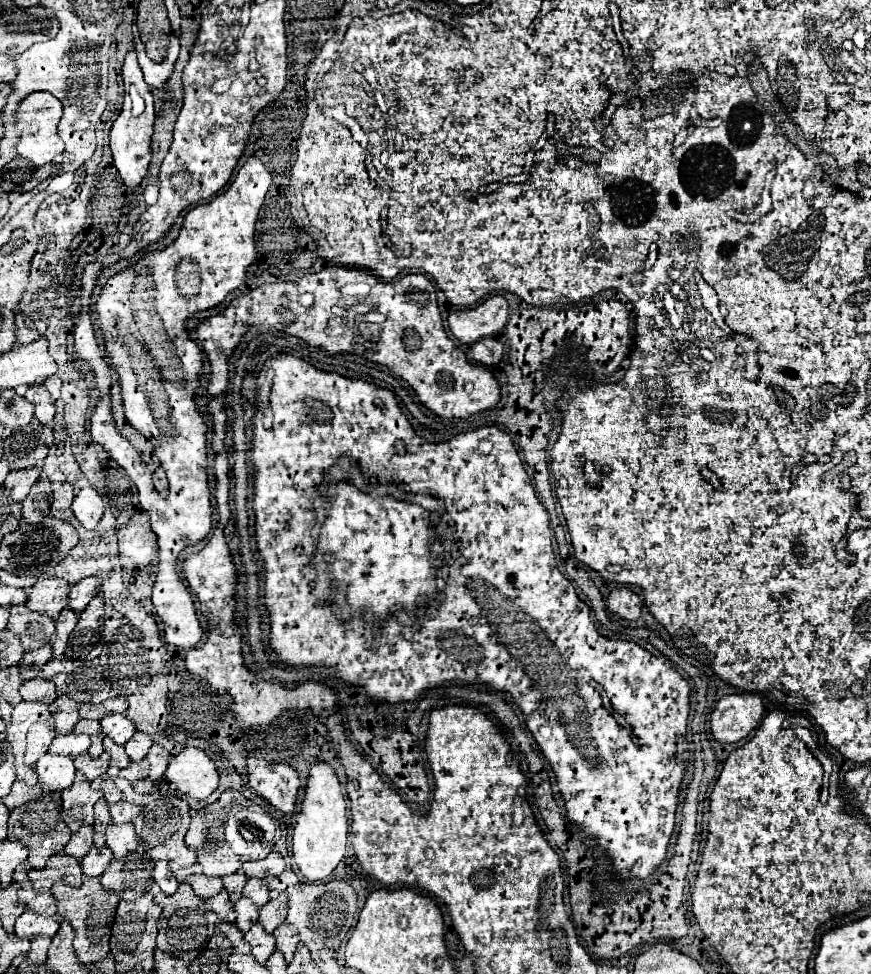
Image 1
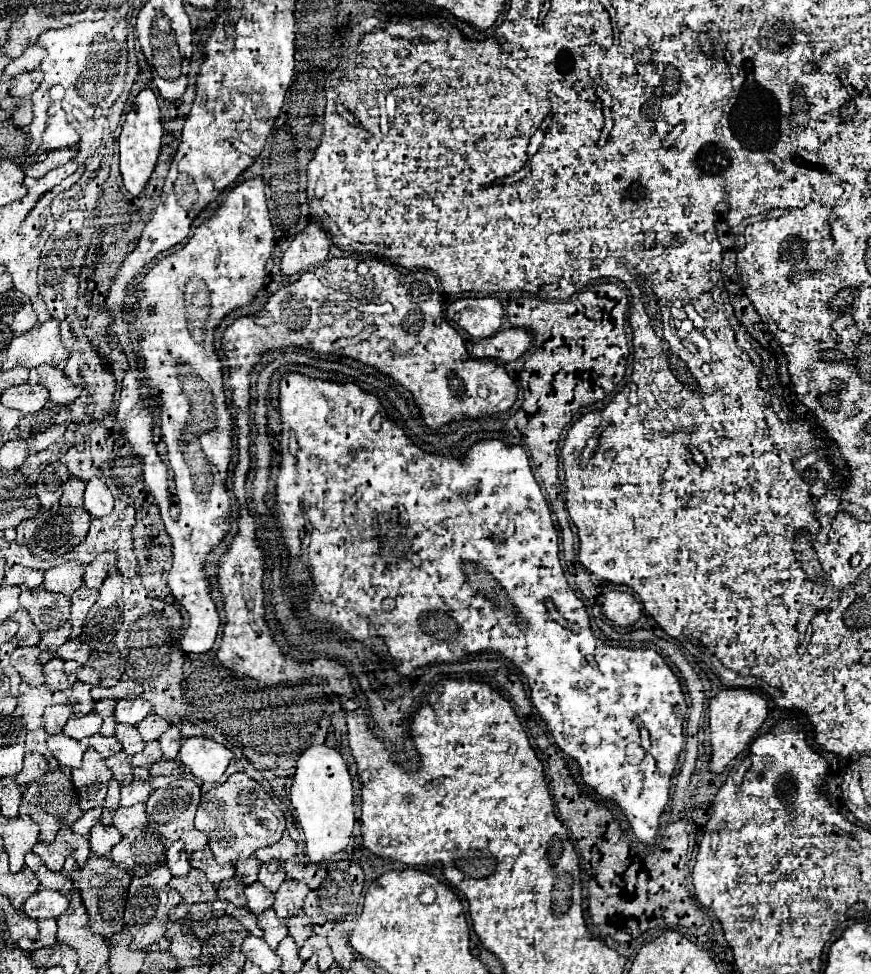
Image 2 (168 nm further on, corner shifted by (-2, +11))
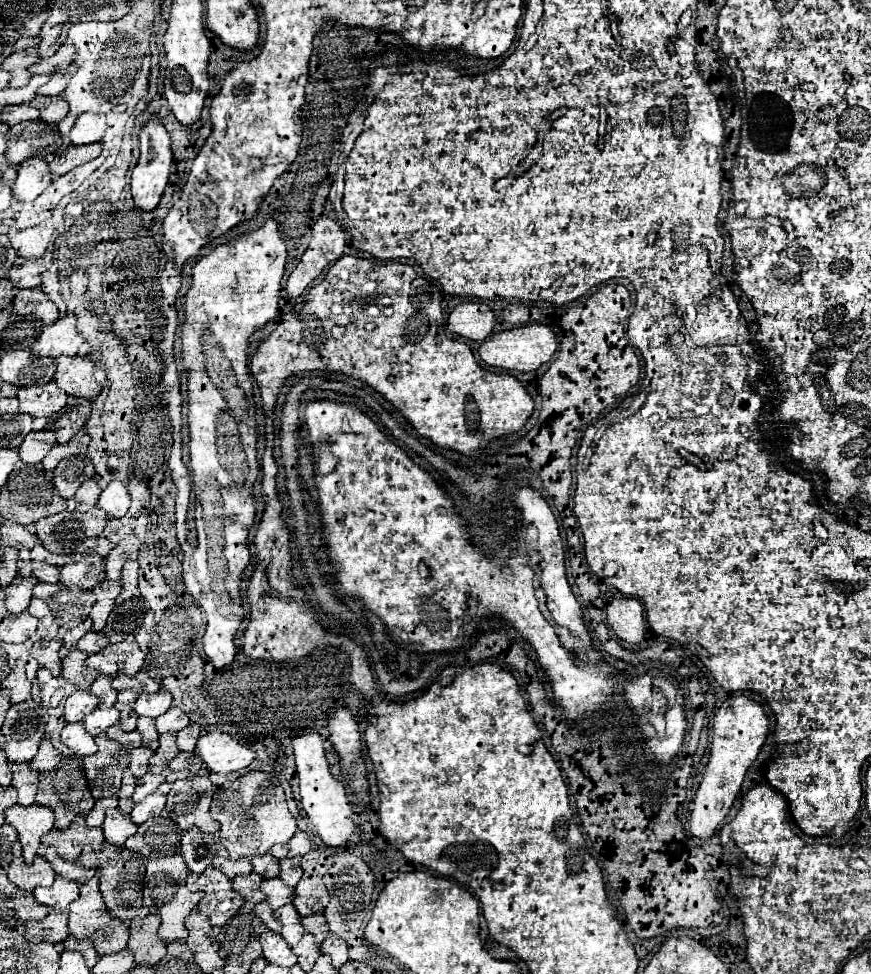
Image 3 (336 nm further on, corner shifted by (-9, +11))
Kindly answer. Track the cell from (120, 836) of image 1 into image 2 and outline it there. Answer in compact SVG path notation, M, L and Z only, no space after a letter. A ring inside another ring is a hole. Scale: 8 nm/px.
M140 802L140 804L134 804L130 808L124 808L120 806L116 810L116 816L114 816L114 824L116 828L122 832L122 834L128 834L130 830L134 828L140 828L148 822L148 814L146 814L146 802Z

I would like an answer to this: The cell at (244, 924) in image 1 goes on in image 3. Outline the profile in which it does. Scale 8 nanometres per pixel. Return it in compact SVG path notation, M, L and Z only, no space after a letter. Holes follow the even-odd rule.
M279 878L263 880L261 882L261 892L267 896L267 902L269 902L271 910L277 910L277 908L293 902L293 896L295 896L295 890L289 888L287 884L283 884L283 880L279 880Z

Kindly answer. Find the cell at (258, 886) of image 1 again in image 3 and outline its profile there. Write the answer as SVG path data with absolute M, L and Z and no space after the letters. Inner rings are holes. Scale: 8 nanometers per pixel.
M291 858L279 860L279 878L283 878L283 882L287 882L287 886L295 886L299 882L301 874L303 874L303 870L297 864L297 860L291 860Z

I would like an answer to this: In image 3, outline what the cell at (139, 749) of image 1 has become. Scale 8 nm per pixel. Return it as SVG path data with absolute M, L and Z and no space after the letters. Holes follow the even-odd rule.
M169 708L165 714L161 714L157 720L157 732L165 734L165 732L179 732L181 728L185 728L189 724L189 716L179 710L179 708Z

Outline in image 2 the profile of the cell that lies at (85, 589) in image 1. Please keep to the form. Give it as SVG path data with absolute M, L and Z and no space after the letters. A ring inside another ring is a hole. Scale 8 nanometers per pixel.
M100 554L94 562L90 562L86 566L86 574L84 574L84 584L88 588L100 588L104 578L108 576L110 566L114 566L116 562L116 554Z

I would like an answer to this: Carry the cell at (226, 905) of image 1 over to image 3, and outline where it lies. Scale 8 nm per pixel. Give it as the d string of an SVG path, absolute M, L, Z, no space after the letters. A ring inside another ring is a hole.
M251 872L249 876L237 876L237 878L233 878L233 886L237 888L235 882L239 882L239 890L237 890L237 892L243 894L243 898L245 898L247 902L257 904L257 902L263 902L263 900L265 900L265 896L263 896L261 890L259 890L259 884L261 884L261 876L259 876L259 874Z

